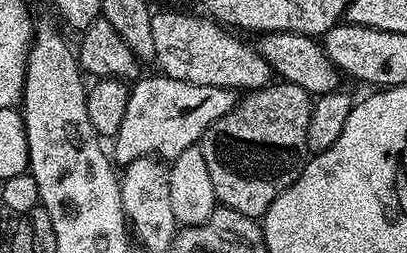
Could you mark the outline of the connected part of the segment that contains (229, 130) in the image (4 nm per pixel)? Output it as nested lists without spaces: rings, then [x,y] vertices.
[[[274,81],[242,96],[235,102],[234,108],[220,121],[213,123],[202,135],[200,146],[204,153],[204,162],[208,165],[208,174],[212,177],[212,189],[215,200],[236,213],[244,213],[250,219],[261,220],[266,211],[300,177],[304,160],[307,158],[306,134],[308,117],[312,106],[312,96],[300,85],[285,81]]]

